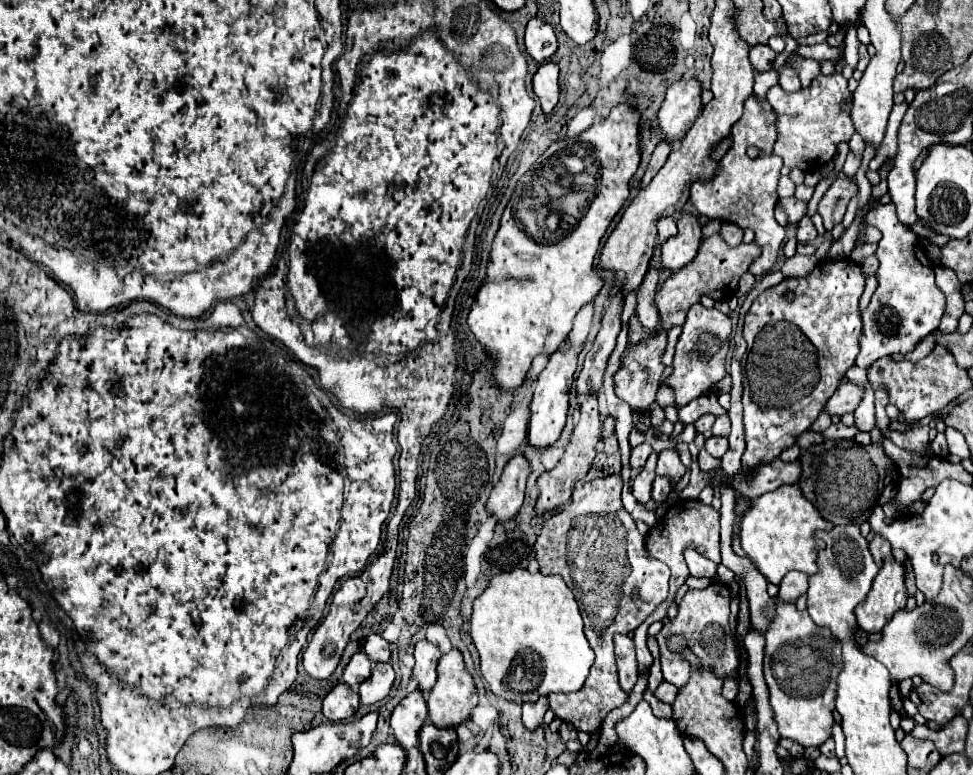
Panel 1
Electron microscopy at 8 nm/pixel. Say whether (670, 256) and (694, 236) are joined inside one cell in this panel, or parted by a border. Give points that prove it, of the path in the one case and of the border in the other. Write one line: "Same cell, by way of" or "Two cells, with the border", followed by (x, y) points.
Same cell, by way of (685, 237)

